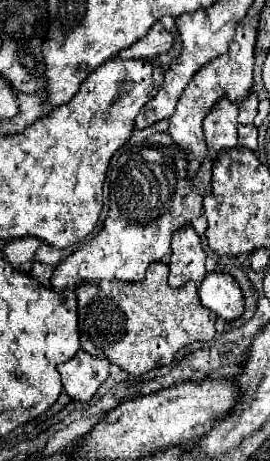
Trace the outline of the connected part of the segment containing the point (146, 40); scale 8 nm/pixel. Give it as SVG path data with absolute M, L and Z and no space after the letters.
M156 22L144 38L140 38L136 44L130 48L122 50L118 56L120 58L150 58L150 56L160 56L166 54L174 44L174 36L162 28L160 22Z

